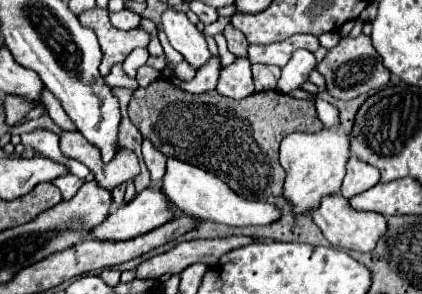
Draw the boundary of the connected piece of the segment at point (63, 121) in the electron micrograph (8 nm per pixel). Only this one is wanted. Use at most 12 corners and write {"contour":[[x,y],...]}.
{"contour":[[43,89],[47,115],[63,129],[75,131],[57,97]]}

